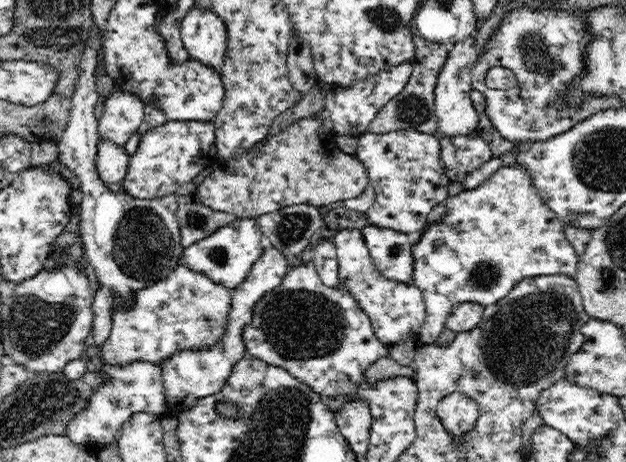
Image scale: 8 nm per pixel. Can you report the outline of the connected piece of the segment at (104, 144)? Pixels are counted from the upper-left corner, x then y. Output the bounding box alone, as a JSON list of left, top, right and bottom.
[96,139,130,185]

